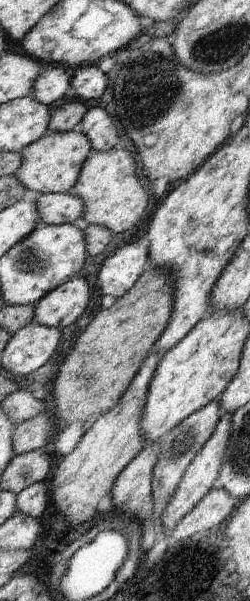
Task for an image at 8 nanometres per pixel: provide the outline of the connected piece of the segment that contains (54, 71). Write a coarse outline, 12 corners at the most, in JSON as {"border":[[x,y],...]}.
{"border":[[46,66],[32,96],[45,106],[71,88],[71,72]]}

